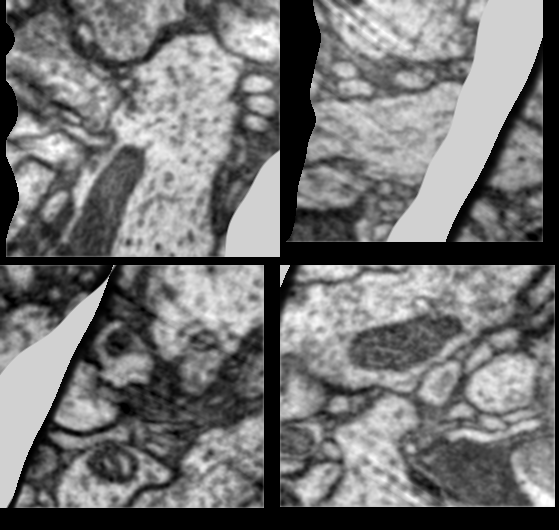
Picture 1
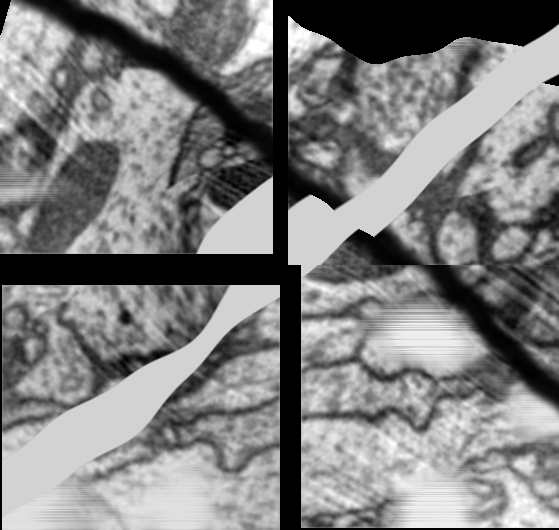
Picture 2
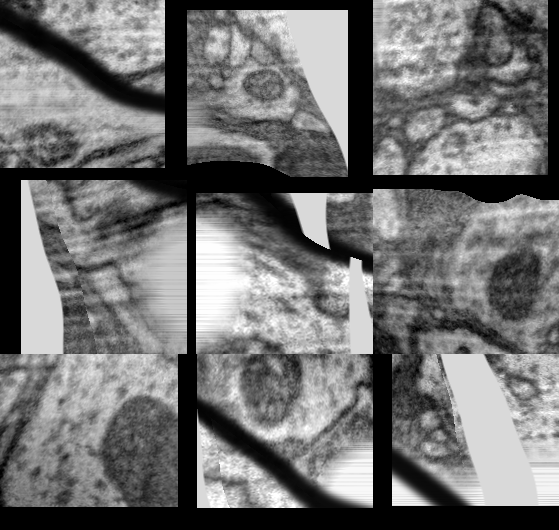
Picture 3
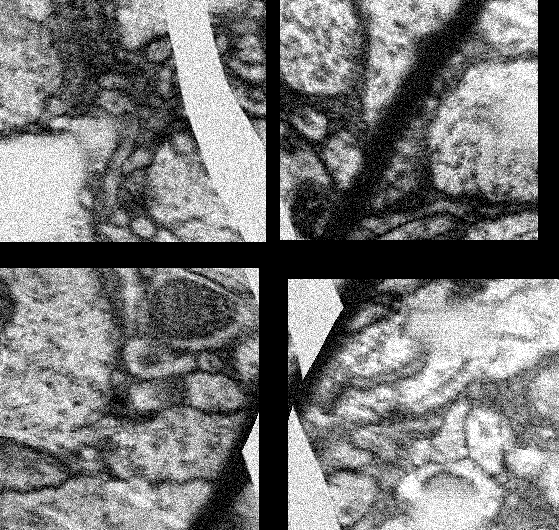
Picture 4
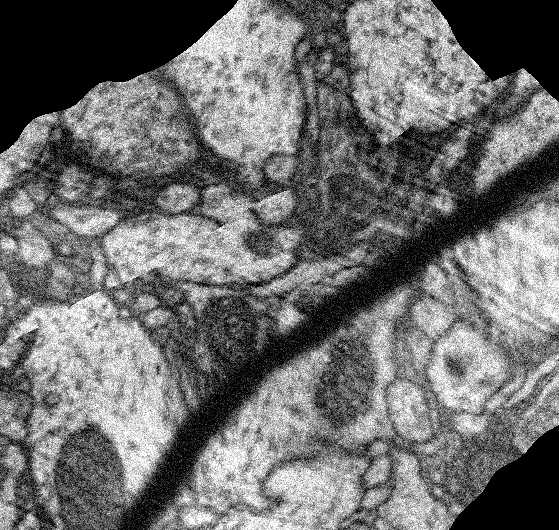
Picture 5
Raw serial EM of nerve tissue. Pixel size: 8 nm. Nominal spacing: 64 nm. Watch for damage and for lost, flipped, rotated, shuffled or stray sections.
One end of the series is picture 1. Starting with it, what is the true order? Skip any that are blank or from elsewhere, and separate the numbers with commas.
1, 5, 4, 3, 2

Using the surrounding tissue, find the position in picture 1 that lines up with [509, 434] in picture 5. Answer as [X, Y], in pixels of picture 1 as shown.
[518, 448]

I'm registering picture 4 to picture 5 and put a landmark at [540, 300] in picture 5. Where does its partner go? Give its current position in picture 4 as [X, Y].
[551, 492]

